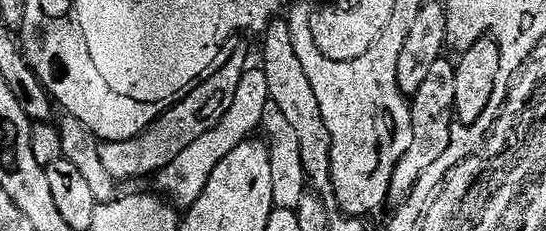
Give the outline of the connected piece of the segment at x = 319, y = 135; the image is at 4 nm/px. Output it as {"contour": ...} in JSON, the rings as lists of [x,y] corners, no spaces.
{"contour":[[[282,18],[274,19],[265,29],[265,49],[261,56],[265,59],[263,69],[267,76],[270,90],[270,101],[279,110],[283,110],[287,122],[291,122],[295,134],[299,137],[299,158],[303,162],[305,179],[308,187],[322,196],[322,201],[333,200],[333,179],[331,178],[331,136],[327,134],[327,124],[323,122],[323,114],[319,110],[319,98],[315,98],[315,90],[311,90],[311,82],[307,82],[307,74],[303,70],[303,62],[299,62],[299,54],[295,54],[293,28]]]}

